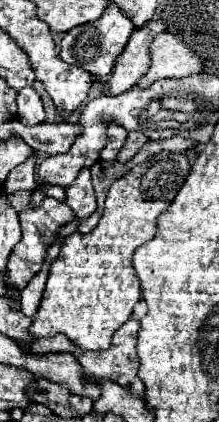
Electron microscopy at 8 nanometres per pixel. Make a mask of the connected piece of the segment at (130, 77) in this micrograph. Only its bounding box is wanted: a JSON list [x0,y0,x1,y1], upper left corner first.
[102,21,164,95]

